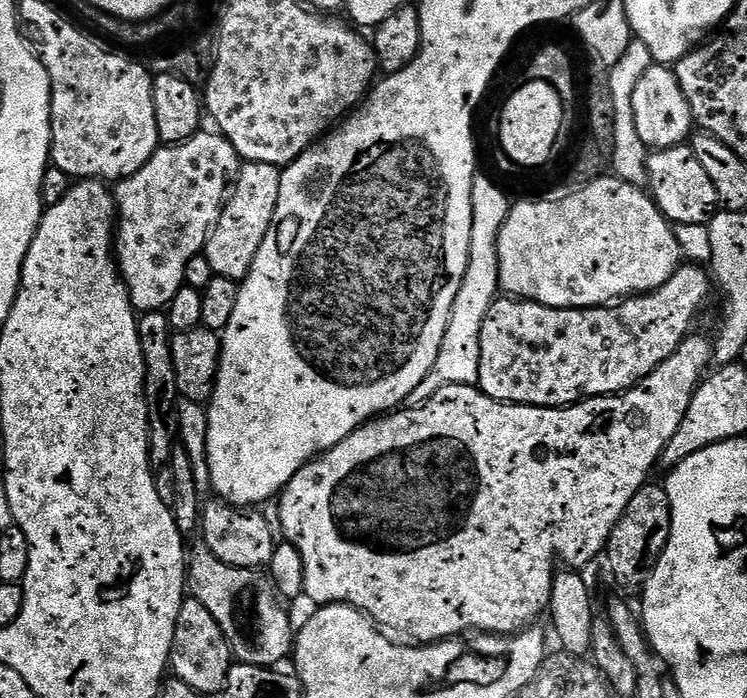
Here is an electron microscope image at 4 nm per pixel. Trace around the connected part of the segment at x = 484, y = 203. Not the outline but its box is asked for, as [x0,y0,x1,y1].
[407,174,510,406]

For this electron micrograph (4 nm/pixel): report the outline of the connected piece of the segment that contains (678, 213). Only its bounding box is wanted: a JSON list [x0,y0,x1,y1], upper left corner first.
[646,146,720,225]

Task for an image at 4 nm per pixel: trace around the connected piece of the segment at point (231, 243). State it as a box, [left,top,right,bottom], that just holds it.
[203,163,281,282]

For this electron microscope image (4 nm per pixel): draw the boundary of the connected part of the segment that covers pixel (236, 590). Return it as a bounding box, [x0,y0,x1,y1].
[186,542,294,668]

